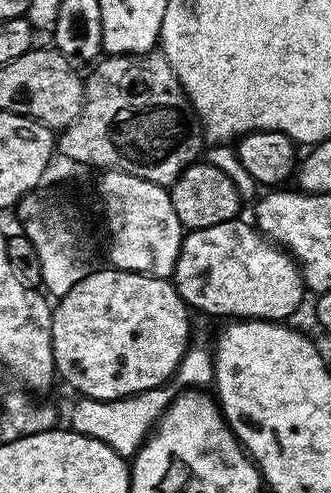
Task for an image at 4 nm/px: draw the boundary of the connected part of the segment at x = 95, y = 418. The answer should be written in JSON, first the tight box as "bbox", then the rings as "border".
{"bbox":[69,385,177,459],"border":[[[158,385],[155,389],[112,401],[79,397],[76,405],[71,409],[69,428],[72,433],[80,433],[89,439],[97,439],[105,443],[105,447],[113,447],[117,455],[131,459],[143,446],[152,429],[158,425],[160,417],[171,406],[171,401],[175,396],[177,396],[176,390],[171,390],[171,387],[167,385]]]}

